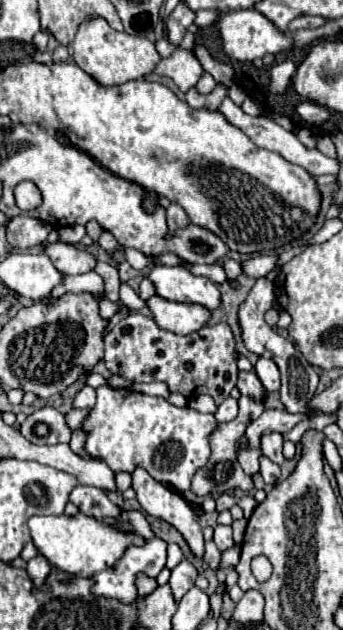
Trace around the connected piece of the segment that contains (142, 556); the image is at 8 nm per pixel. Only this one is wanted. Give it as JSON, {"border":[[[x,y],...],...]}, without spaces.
{"border":[[[161,537],[145,539],[143,545],[131,545],[125,549],[123,557],[115,563],[115,567],[91,575],[91,579],[93,579],[91,593],[105,597],[105,599],[115,599],[119,603],[135,603],[135,599],[137,599],[137,585],[135,585],[137,575],[143,573],[147,577],[157,577],[161,573],[161,569],[165,567],[165,559],[167,559],[167,543]]]}

